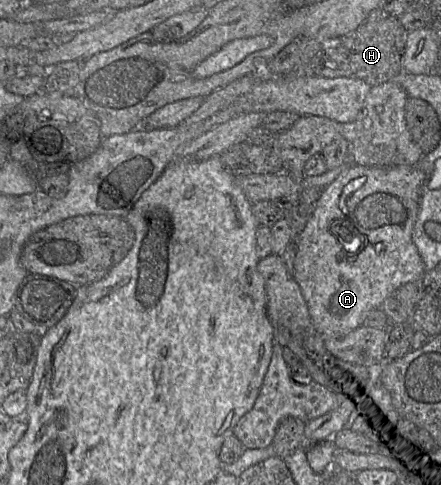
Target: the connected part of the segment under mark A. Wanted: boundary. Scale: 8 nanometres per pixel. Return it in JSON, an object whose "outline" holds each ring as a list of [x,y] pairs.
{"outline":[[[351,164],[345,167],[341,174],[329,186],[323,189],[313,215],[307,222],[304,230],[297,235],[299,249],[295,264],[293,265],[293,277],[300,286],[315,328],[324,337],[340,338],[357,327],[364,325],[368,313],[373,309],[380,308],[383,301],[395,290],[409,282],[421,280],[425,272],[425,264],[418,248],[413,242],[412,233],[420,208],[424,179],[425,174],[418,165],[367,167]]]}

